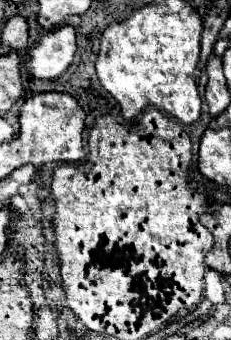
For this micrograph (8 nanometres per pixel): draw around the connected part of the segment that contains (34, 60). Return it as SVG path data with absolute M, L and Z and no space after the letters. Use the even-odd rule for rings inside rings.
M71 25L47 31L39 37L35 47L27 49L27 73L37 79L55 79L67 71L75 49L75 29Z

